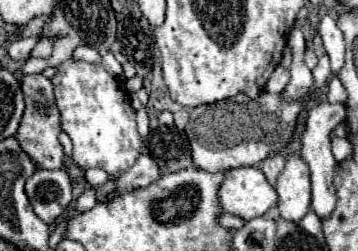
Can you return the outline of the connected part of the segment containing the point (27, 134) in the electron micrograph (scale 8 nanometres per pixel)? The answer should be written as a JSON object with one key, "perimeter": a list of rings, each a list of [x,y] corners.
{"perimeter":[[[42,73],[40,75],[24,75],[22,91],[24,91],[24,101],[26,101],[26,111],[24,111],[24,117],[16,131],[16,139],[22,147],[22,151],[42,169],[62,169],[64,167],[64,151],[58,141],[62,127],[60,127],[60,113],[56,107],[52,81],[48,77],[44,77]]]}

